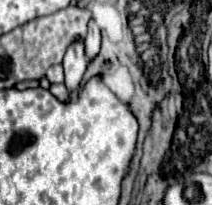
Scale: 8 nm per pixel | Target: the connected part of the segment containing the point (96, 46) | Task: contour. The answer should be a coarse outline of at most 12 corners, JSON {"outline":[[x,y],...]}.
{"outline":[[94,20],[88,22],[84,38],[88,60],[100,50],[100,30]]}

